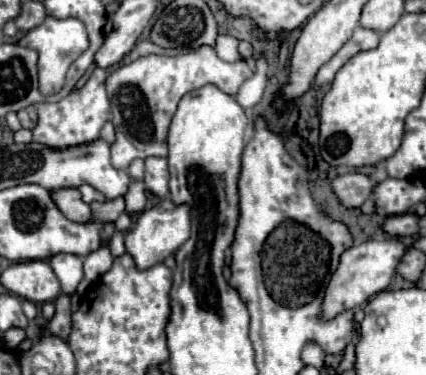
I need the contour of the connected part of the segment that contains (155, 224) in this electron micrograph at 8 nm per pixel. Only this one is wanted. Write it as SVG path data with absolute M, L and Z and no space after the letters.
M169 198L157 202L153 208L139 214L137 224L125 234L127 252L135 258L135 264L139 270L147 270L153 264L163 262L167 256L177 252L177 248L185 240L189 240L189 232L191 232L189 216L191 216L189 204L173 204Z

